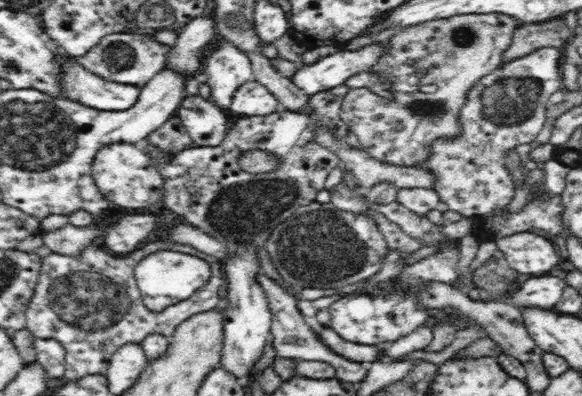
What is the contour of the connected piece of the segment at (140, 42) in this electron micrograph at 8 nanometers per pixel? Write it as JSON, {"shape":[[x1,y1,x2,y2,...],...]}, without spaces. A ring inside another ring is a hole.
{"shape":[[125,31,102,38,90,52,84,56,72,57,72,59,105,80,134,85,141,89,166,67,169,50,170,47,160,45,148,36,147,32]]}

